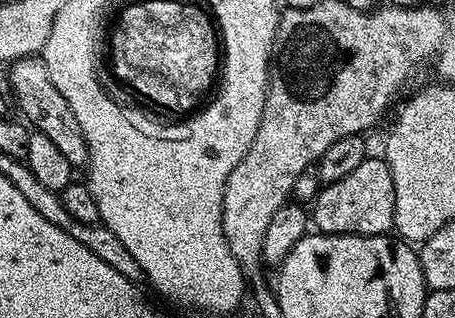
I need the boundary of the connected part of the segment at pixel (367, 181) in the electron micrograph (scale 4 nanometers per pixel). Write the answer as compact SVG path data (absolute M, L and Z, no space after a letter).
M365 159L345 178L322 185L313 201L313 224L320 233L329 236L388 235L395 226L395 191L386 159Z

